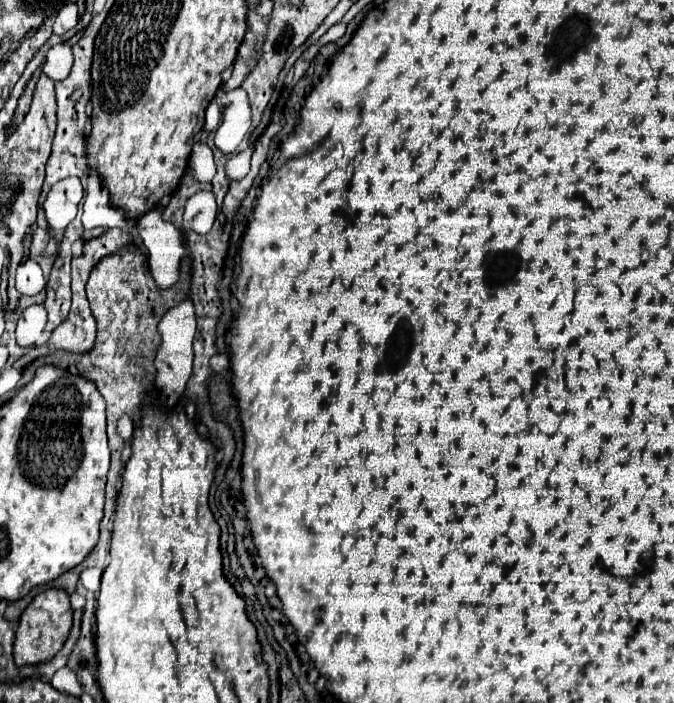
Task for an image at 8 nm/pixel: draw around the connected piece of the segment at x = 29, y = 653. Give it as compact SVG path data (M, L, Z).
M46 590L44 594L38 594L20 616L20 624L16 628L16 640L14 640L16 666L42 664L52 660L58 654L58 650L64 646L70 628L72 628L70 598L64 596L64 592L56 592L56 590Z

